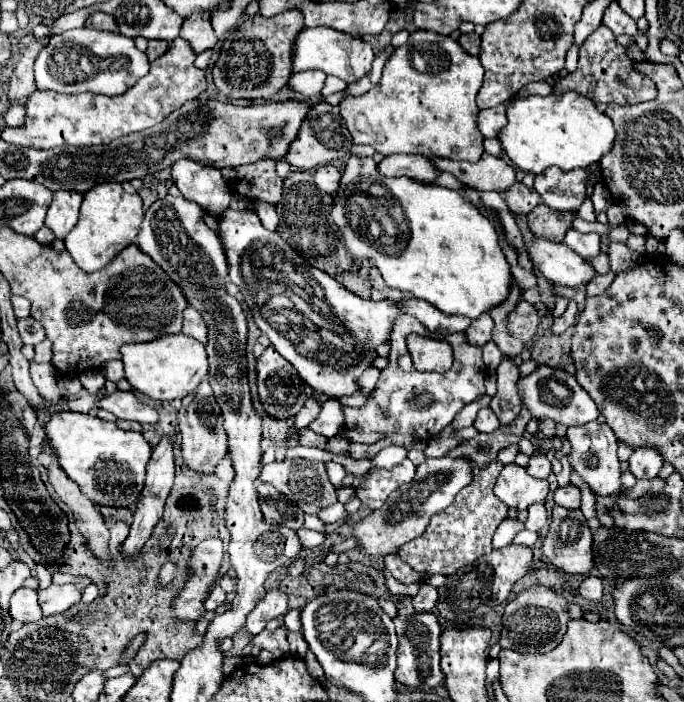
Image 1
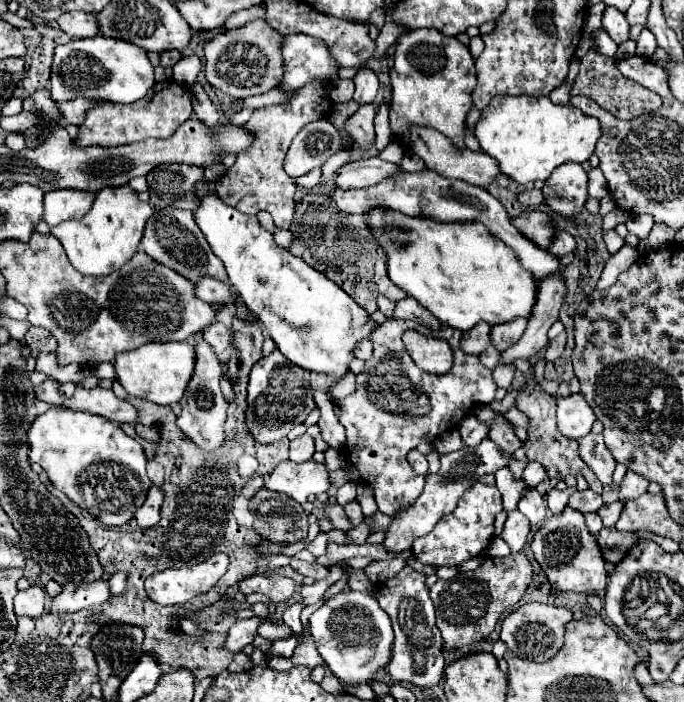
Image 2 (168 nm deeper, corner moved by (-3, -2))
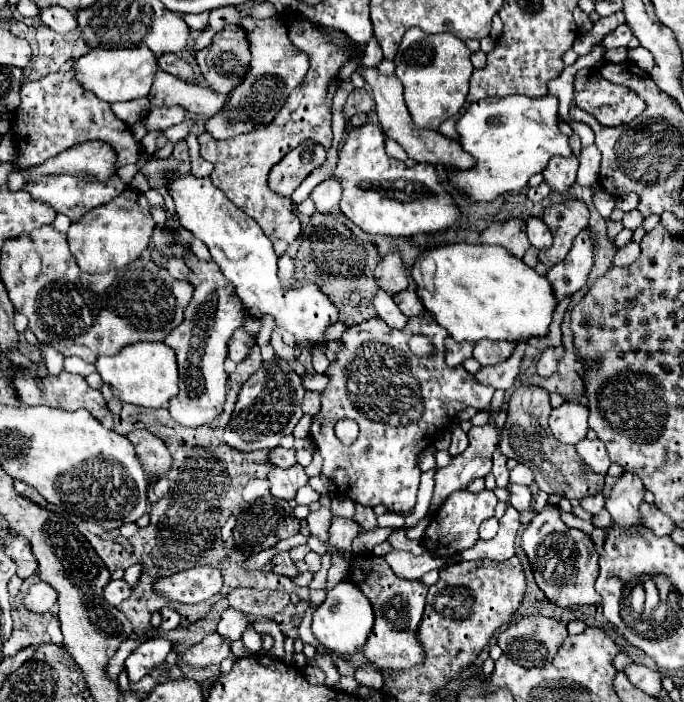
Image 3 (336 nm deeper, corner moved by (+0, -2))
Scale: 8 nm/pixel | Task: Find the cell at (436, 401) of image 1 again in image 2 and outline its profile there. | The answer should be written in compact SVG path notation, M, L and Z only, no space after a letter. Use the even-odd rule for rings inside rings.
M387 320L385 324L381 324L371 334L373 358L365 362L363 374L357 376L357 390L351 396L335 402L335 414L337 414L339 422L345 426L345 430L347 430L345 458L359 468L361 480L367 482L375 490L377 508L379 508L379 512L383 512L387 516L393 516L395 510L415 502L417 494L423 490L423 480L425 478L413 472L413 468L407 462L407 452L413 450L417 444L433 442L443 432L455 428L467 416L467 412L471 408L475 408L477 404L493 402L497 384L491 378L491 370L487 370L479 362L479 356L463 354L459 350L459 340L461 340L459 330L451 330L449 326L445 326L439 332L433 332L427 326L423 326L419 322L413 322L413 320ZM405 330L417 330L417 332L427 334L427 336L431 334L435 338L445 338L453 348L453 358L455 358L455 364L453 364L451 372L447 372L447 374L429 374L429 372L423 372L421 368L417 368L415 362L411 360L411 356L407 354L403 340L401 340L401 334Z

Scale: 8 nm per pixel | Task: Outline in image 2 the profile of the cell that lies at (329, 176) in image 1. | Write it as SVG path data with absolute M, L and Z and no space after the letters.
M423 170L423 172L405 172L405 174L395 174L387 180L383 180L377 186L369 188L355 188L355 190L333 190L331 198L335 200L337 208L343 212L353 212L353 214L365 214L371 206L387 206L391 210L399 210L409 216L429 216L439 222L469 222L469 220L479 220L483 222L493 236L503 240L519 258L519 264L525 270L531 270L535 278L547 278L549 274L563 272L563 264L557 256L553 256L549 250L535 246L529 238L523 238L519 230L515 230L505 206L491 196L485 188L467 184L463 180L447 178L441 176L433 170Z

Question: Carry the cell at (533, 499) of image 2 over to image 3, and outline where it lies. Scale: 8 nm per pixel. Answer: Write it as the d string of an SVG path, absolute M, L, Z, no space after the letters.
M508 484L506 490L510 492L510 504L518 510L518 512L526 512L532 506L532 494L528 490L528 486L520 486L520 484Z

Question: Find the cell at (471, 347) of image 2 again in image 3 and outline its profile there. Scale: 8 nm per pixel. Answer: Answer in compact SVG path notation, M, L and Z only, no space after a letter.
M446 338L446 364L448 366L460 366L466 358L472 356L474 344L472 342L452 342L452 338Z

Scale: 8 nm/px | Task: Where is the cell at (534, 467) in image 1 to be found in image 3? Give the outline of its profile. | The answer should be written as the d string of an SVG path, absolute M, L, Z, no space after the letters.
M518 464L514 470L510 470L510 482L530 486L530 484L534 482L534 478L532 478L532 470L528 470L528 466L524 466L524 464Z

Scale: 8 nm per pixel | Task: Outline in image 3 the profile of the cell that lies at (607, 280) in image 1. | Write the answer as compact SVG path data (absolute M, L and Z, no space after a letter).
M628 242L624 248L620 248L614 256L614 266L628 266L630 262L634 262L640 254L640 246L636 242Z

